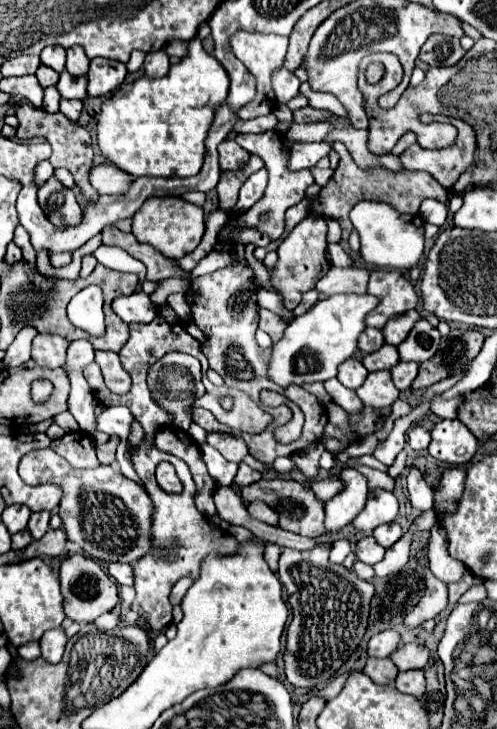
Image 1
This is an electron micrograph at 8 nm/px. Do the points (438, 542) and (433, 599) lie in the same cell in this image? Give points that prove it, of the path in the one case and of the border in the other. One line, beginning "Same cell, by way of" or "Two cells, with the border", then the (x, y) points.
Two cells, with the border (428, 569), (433, 573), (434, 577), (437, 577), (438, 579), (440, 579), (440, 581), (443, 581), (445, 584), (447, 584)

